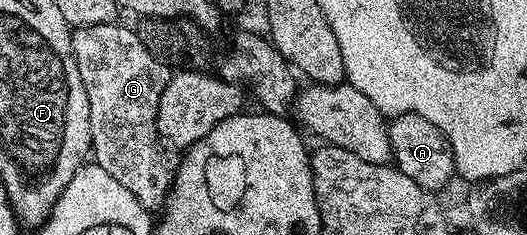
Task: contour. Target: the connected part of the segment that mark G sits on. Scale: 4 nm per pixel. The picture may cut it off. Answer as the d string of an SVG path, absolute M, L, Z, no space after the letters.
M123 22L74 29L71 49L85 86L85 98L89 98L94 163L113 174L113 178L117 178L117 182L121 182L141 206L162 209L175 178L172 153L159 139L155 121L157 106L169 79L167 65L147 49L134 27L126 28Z

